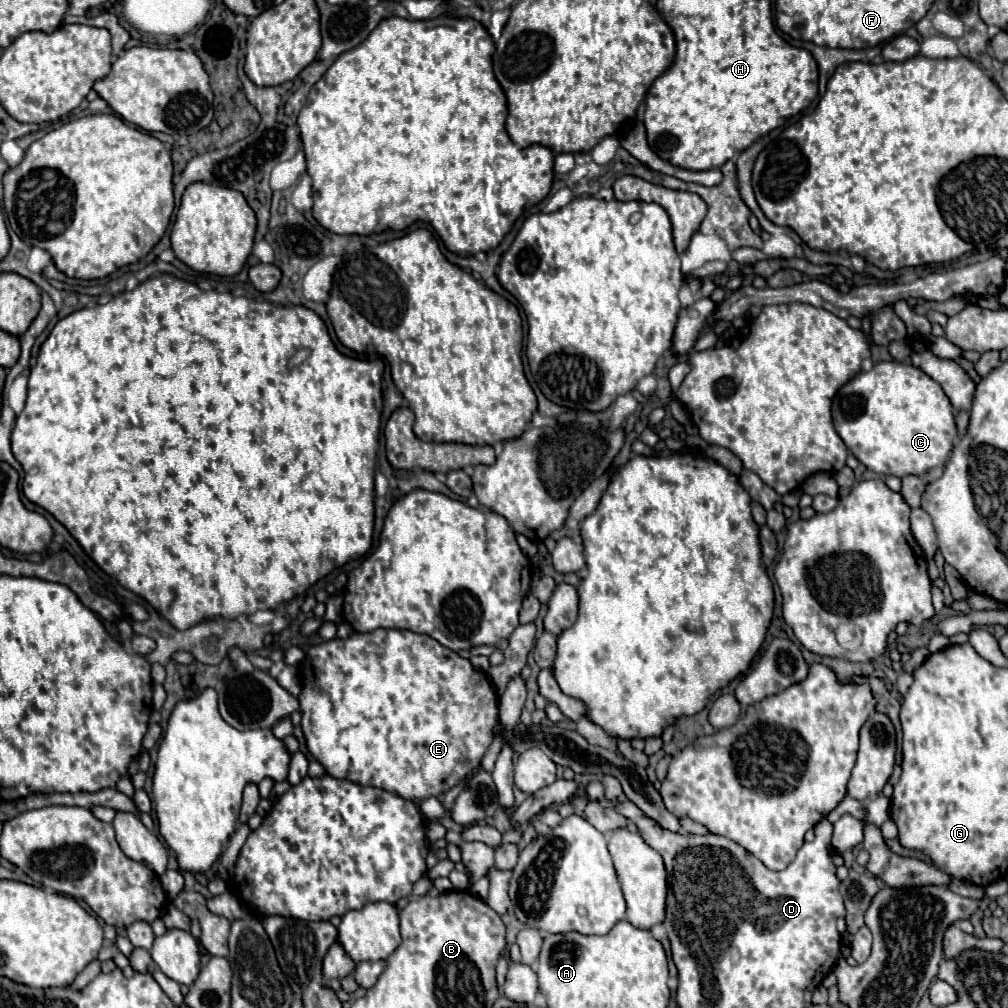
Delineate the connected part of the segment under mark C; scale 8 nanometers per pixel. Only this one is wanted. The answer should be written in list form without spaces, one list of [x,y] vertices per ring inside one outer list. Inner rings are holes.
[[[884,361],[874,365],[870,371],[860,371],[844,387],[840,387],[832,403],[832,423],[860,463],[864,463],[874,473],[896,477],[924,475],[932,467],[944,467],[956,441],[952,405],[942,387],[922,369],[898,361]]]

